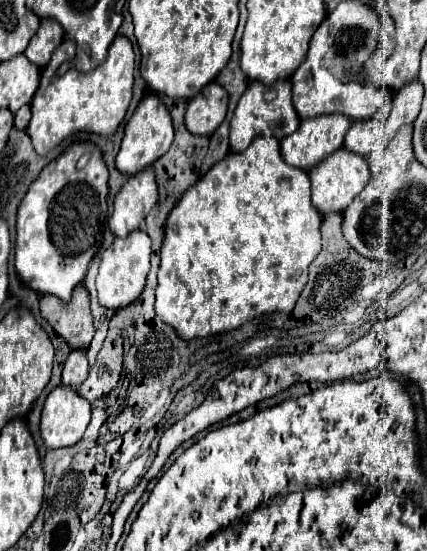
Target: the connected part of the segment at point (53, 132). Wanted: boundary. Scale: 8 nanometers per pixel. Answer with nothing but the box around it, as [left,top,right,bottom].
[26,35,134,155]

